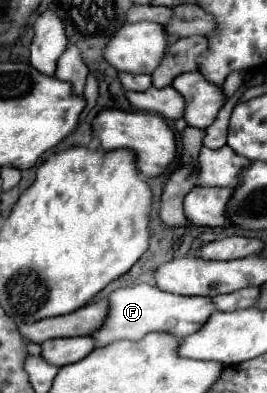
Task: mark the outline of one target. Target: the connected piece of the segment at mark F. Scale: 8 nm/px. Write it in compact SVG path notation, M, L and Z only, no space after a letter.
M141 283L135 287L125 287L117 289L109 295L109 317L107 323L93 333L97 339L97 347L105 347L113 341L119 339L129 339L129 341L139 341L151 331L169 331L177 337L187 337L215 313L215 303L211 297L179 297L173 293L165 293L153 285Z

